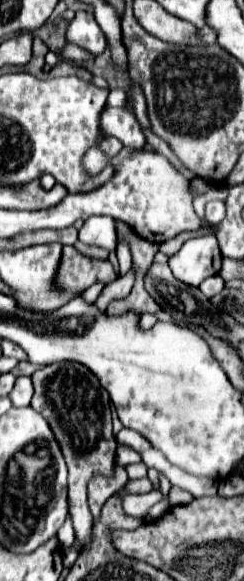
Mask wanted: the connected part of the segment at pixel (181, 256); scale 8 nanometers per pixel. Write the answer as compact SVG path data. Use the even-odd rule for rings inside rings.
M214 235L188 239L182 249L170 257L168 265L176 279L186 285L198 287L206 277L212 277L220 271L220 247Z

